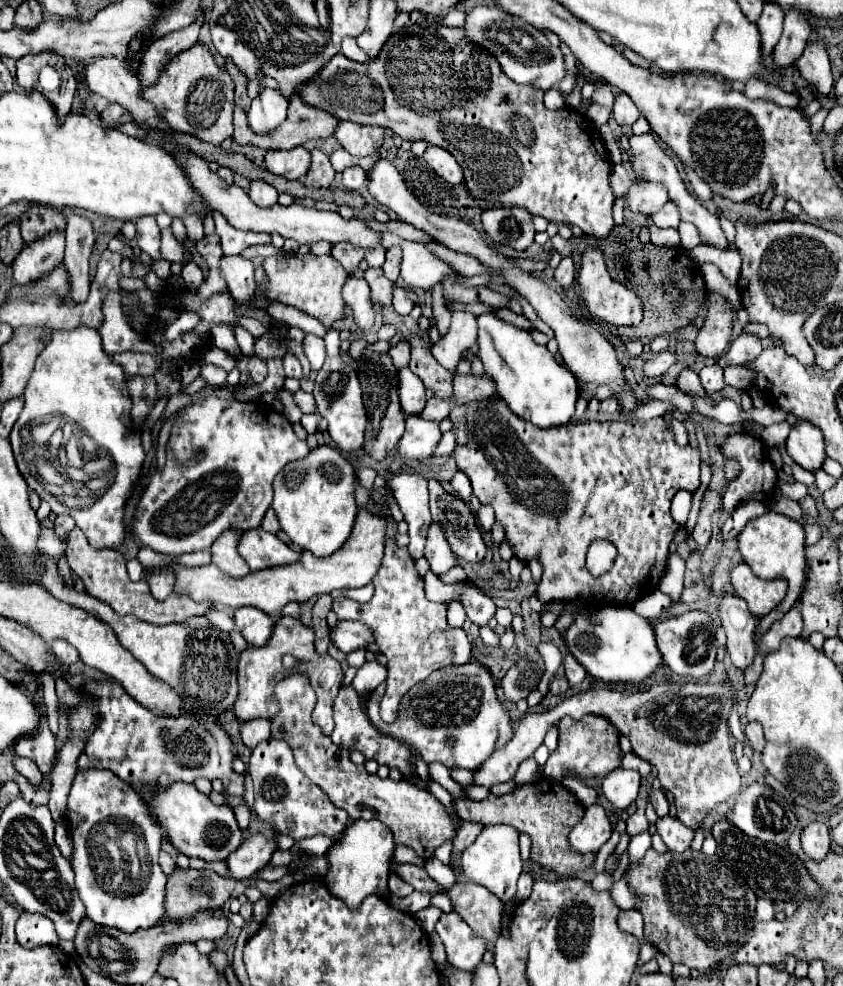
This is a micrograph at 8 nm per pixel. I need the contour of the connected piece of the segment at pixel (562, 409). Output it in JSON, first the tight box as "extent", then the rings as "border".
{"extent":[478,313,578,429],"border":[[[492,313],[478,317],[478,357],[484,363],[486,375],[496,381],[496,397],[504,399],[508,407],[522,419],[540,429],[568,425],[574,417],[578,401],[578,381],[562,365],[558,365],[544,345],[532,341],[528,331],[500,321]]]}

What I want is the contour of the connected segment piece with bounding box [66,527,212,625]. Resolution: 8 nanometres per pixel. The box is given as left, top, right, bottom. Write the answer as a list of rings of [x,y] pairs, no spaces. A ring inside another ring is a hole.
[[[74,527],[70,531],[68,543],[66,543],[66,561],[72,569],[72,575],[82,579],[86,585],[88,595],[106,601],[118,615],[134,615],[146,623],[152,625],[168,625],[168,623],[180,623],[186,621],[192,615],[204,615],[212,605],[210,603],[196,603],[192,599],[176,599],[176,595],[170,595],[166,601],[156,601],[148,589],[148,583],[144,579],[130,581],[126,573],[126,561],[122,553],[114,549],[94,549],[88,539],[84,539],[84,533]]]

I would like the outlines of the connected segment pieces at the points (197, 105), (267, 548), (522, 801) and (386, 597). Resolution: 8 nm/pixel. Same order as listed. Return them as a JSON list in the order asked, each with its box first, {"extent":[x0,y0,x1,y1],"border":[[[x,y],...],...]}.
[{"extent":[144,43,234,145],"border":[[[196,43],[188,51],[176,55],[164,67],[156,87],[144,91],[144,99],[156,107],[170,129],[198,137],[210,145],[220,145],[232,137],[232,111],[234,111],[234,85],[230,75],[218,67],[210,51]]]},{"extent":[240,527,302,571],"border":[[[258,527],[244,531],[244,539],[240,541],[240,555],[246,559],[252,571],[262,571],[278,565],[298,563],[302,553],[296,553],[276,535]]]},{"extent":[452,779,594,877],"border":[[[540,779],[544,781],[544,789],[542,785],[538,783],[530,783],[530,785],[522,785],[522,787],[516,787],[512,793],[508,795],[502,795],[502,797],[496,797],[496,795],[488,795],[486,799],[482,801],[476,801],[472,797],[452,797],[452,805],[458,813],[458,817],[462,821],[478,821],[478,823],[484,823],[484,825],[498,825],[498,823],[504,823],[504,825],[512,825],[514,829],[526,833],[532,841],[532,849],[530,849],[530,859],[534,863],[538,863],[540,867],[556,873],[558,877],[568,877],[568,875],[574,875],[582,869],[586,869],[590,865],[590,861],[594,861],[594,857],[580,857],[576,855],[570,847],[568,847],[568,831],[572,831],[572,827],[576,825],[582,819],[585,812],[585,806],[568,791],[564,789],[564,785],[560,781],[548,781],[548,779]]]},{"extent":[334,539,472,721],"border":[[[392,539],[386,541],[386,549],[384,549],[384,559],[380,565],[380,571],[374,577],[374,597],[368,603],[358,603],[350,597],[340,597],[334,599],[334,613],[338,615],[338,619],[346,619],[346,621],[360,621],[366,627],[372,629],[374,635],[374,643],[378,645],[378,649],[386,655],[388,659],[388,679],[386,679],[386,693],[382,697],[380,703],[380,715],[384,721],[394,721],[396,719],[396,709],[398,703],[402,699],[402,695],[416,685],[418,681],[424,681],[432,671],[446,667],[446,665],[462,665],[462,663],[470,663],[472,661],[472,645],[464,633],[464,629],[454,629],[448,625],[446,621],[446,613],[448,613],[448,603],[434,603],[430,599],[426,599],[424,593],[424,579],[422,575],[418,575],[416,565],[412,561],[412,557],[408,555],[406,547],[396,547],[396,543]]]}]

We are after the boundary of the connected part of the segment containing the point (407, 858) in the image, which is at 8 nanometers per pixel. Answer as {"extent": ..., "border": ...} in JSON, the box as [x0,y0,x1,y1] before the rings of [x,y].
{"extent":[393,846,425,868],"border":[[[396,846],[394,849],[393,857],[394,860],[401,863],[412,863],[414,865],[418,865],[419,867],[425,868],[425,860],[420,859],[415,852],[408,846]]]}

